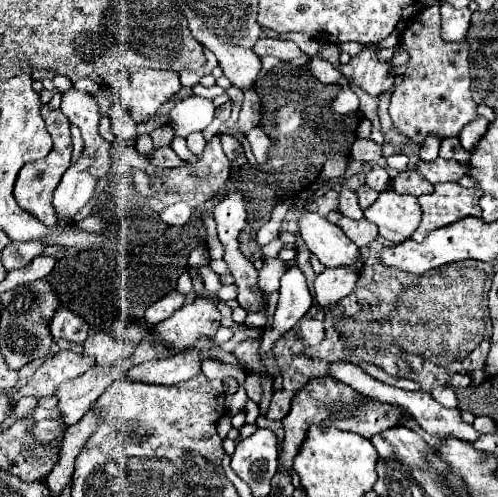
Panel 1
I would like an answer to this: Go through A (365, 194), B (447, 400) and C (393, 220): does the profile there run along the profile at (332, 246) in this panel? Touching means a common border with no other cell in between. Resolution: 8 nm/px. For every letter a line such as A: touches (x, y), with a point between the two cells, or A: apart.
A: apart
B: apart
C: apart

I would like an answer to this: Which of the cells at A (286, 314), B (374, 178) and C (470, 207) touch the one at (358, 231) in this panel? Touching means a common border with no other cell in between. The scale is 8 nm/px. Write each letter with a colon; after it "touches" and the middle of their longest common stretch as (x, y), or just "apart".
A: apart
B: apart
C: apart

